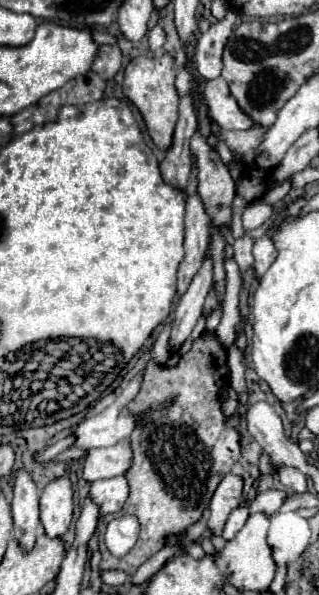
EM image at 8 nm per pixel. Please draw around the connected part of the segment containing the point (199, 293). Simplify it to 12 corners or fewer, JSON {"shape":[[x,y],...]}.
{"shape":[[211,256],[175,308],[169,352],[189,338],[211,288]]}

